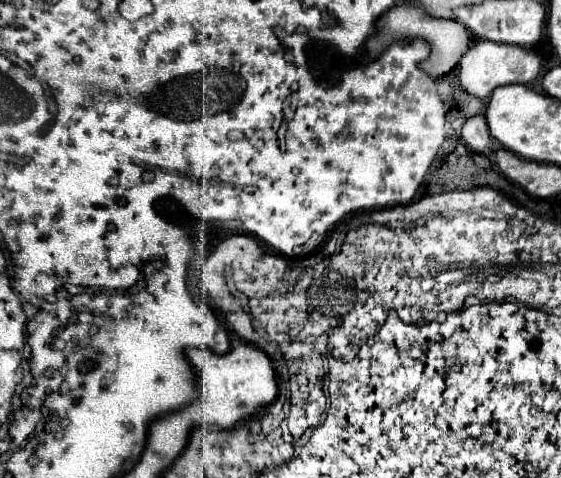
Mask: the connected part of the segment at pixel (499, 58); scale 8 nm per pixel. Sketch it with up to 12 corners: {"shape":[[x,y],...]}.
{"shape":[[474,44],[458,64],[480,100],[498,86],[530,84],[540,56],[528,48]]}

